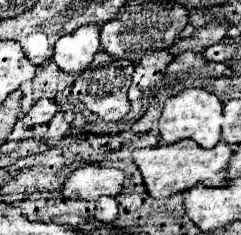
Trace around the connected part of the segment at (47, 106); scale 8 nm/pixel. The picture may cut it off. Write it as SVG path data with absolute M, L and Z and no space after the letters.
M38 100L38 102L30 108L30 112L22 118L22 122L24 122L28 128L38 126L38 124L48 124L48 122L54 118L56 112L58 112L58 108L56 108L56 104L54 104L52 100Z

